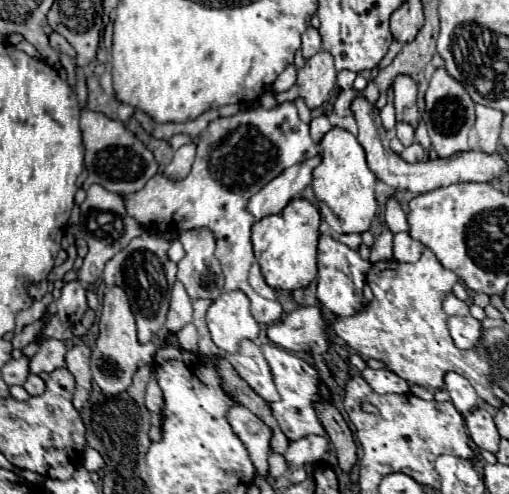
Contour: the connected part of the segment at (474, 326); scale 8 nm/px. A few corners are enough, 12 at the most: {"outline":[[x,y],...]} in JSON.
{"outline":[[472,315],[450,317],[448,329],[460,349],[476,347],[482,325]]}

